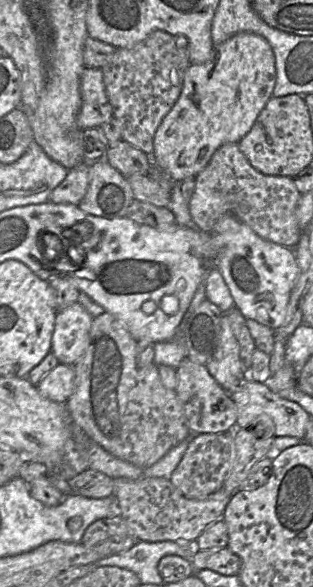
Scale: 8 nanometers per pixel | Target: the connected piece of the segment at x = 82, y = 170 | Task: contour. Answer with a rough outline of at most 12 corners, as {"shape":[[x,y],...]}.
{"shape":[[89,163],[68,171],[51,192],[55,204],[78,205],[89,185]]}

